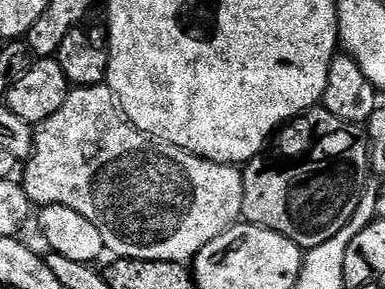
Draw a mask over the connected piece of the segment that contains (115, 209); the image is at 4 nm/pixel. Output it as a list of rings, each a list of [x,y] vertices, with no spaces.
[[[98,83],[88,87],[70,88],[63,107],[59,107],[59,111],[55,111],[55,115],[51,115],[46,121],[36,126],[33,134],[33,147],[27,160],[24,162],[24,165],[26,165],[23,192],[34,206],[62,205],[71,211],[75,211],[83,219],[87,219],[87,223],[91,223],[91,227],[95,227],[102,246],[106,250],[110,249],[114,253],[112,255],[114,258],[143,259],[144,261],[179,261],[182,263],[192,262],[199,250],[207,247],[207,243],[211,243],[211,239],[215,239],[224,229],[228,229],[231,224],[231,218],[229,218],[228,213],[230,166],[214,165],[212,163],[180,165],[179,162],[172,161],[171,158],[164,157],[163,154],[149,149],[148,144],[150,145],[150,142],[125,120],[117,102],[113,100],[113,92],[109,89],[108,84]]]

